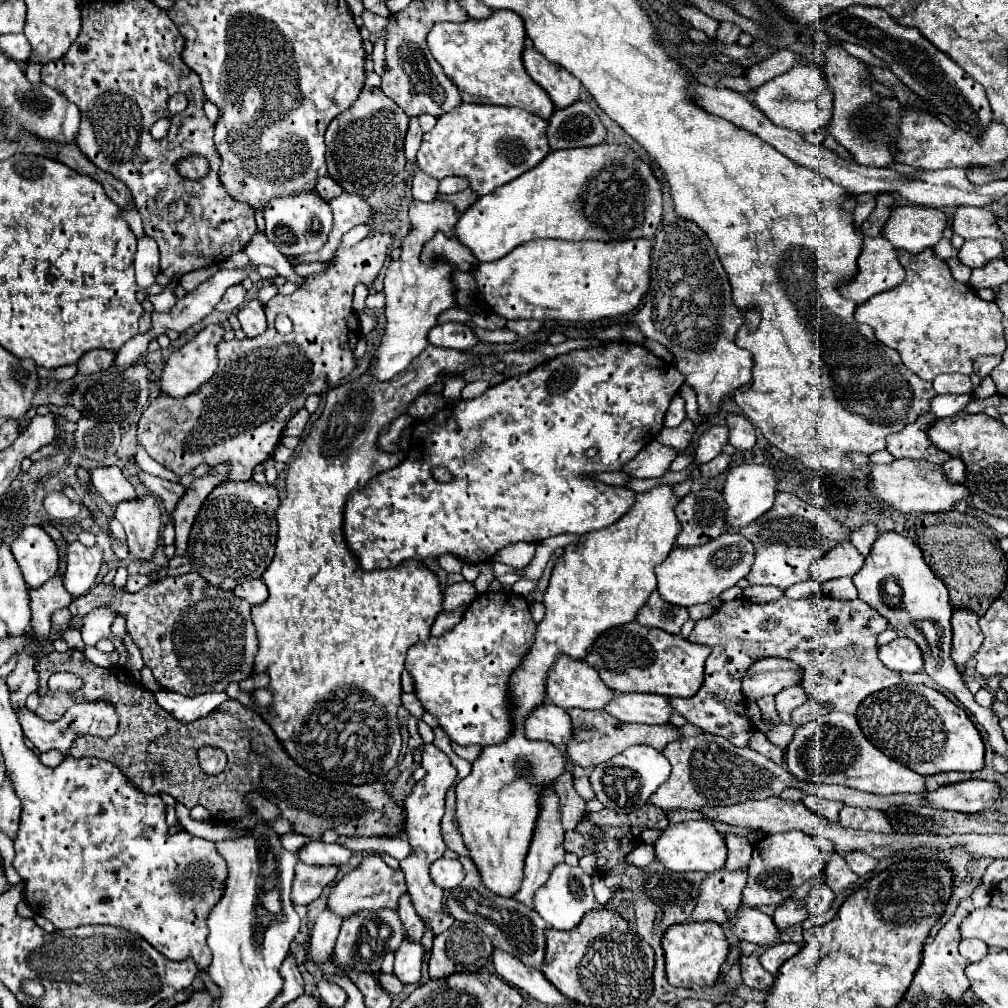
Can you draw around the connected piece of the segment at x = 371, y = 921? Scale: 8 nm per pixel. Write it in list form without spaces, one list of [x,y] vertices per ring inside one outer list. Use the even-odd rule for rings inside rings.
[[[363,911],[363,913],[357,913],[355,917],[351,919],[345,919],[343,925],[341,925],[341,933],[337,937],[337,943],[335,943],[335,951],[333,951],[333,961],[337,965],[341,965],[343,969],[351,969],[351,971],[363,971],[363,973],[379,973],[381,969],[381,963],[383,963],[383,957],[391,951],[395,951],[399,947],[399,943],[403,941],[403,925],[397,917],[397,911],[391,911],[391,917],[385,917],[381,913],[373,913],[373,911]],[[379,923],[385,923],[391,931],[393,931],[393,945],[389,945],[387,941],[379,941],[377,937],[377,929],[379,929]]]

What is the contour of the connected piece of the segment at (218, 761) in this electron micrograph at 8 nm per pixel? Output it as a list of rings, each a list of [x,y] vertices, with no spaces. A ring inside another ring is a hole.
[[[201,747],[199,749],[199,763],[201,763],[201,769],[209,775],[215,775],[215,773],[221,773],[225,769],[225,763],[227,763],[227,757],[221,749],[215,749],[215,747]]]

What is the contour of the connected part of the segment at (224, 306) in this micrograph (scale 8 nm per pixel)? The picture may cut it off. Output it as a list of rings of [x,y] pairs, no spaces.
[[[231,285],[223,293],[221,301],[217,303],[217,311],[235,311],[235,309],[239,309],[243,305],[245,293],[247,293],[247,289],[243,285]]]

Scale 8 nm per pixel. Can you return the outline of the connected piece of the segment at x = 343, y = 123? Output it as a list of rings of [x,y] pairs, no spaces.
[[[363,89],[359,99],[345,113],[337,115],[327,127],[327,169],[347,193],[371,195],[405,175],[407,159],[403,153],[409,117],[381,89]]]

